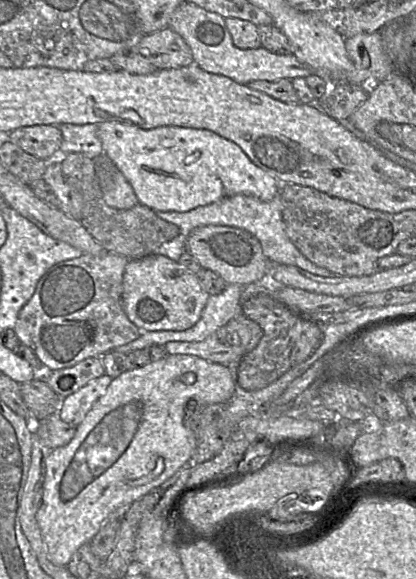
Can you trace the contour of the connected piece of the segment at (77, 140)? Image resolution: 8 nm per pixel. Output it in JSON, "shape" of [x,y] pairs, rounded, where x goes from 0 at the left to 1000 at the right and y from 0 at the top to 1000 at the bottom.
{"shape":[[[147,214],[137,218],[149,230],[142,269],[166,264],[197,264],[221,276],[250,266],[245,245],[236,238],[236,214]]]}

